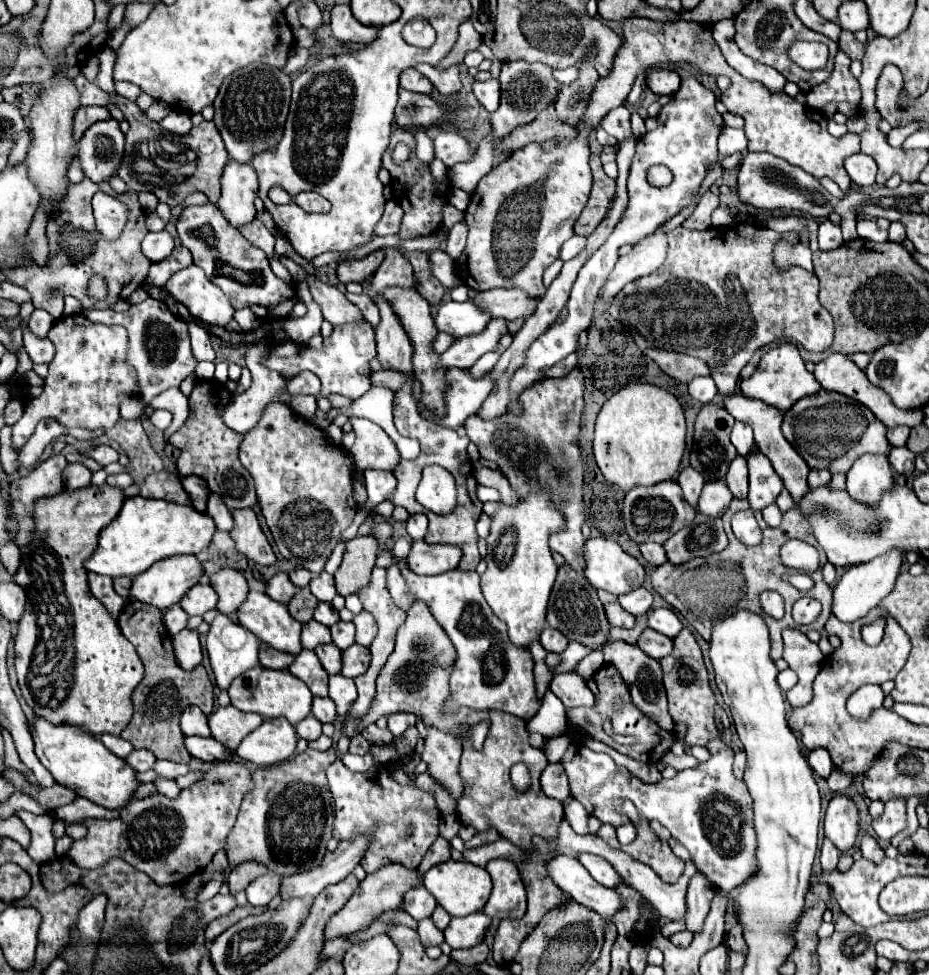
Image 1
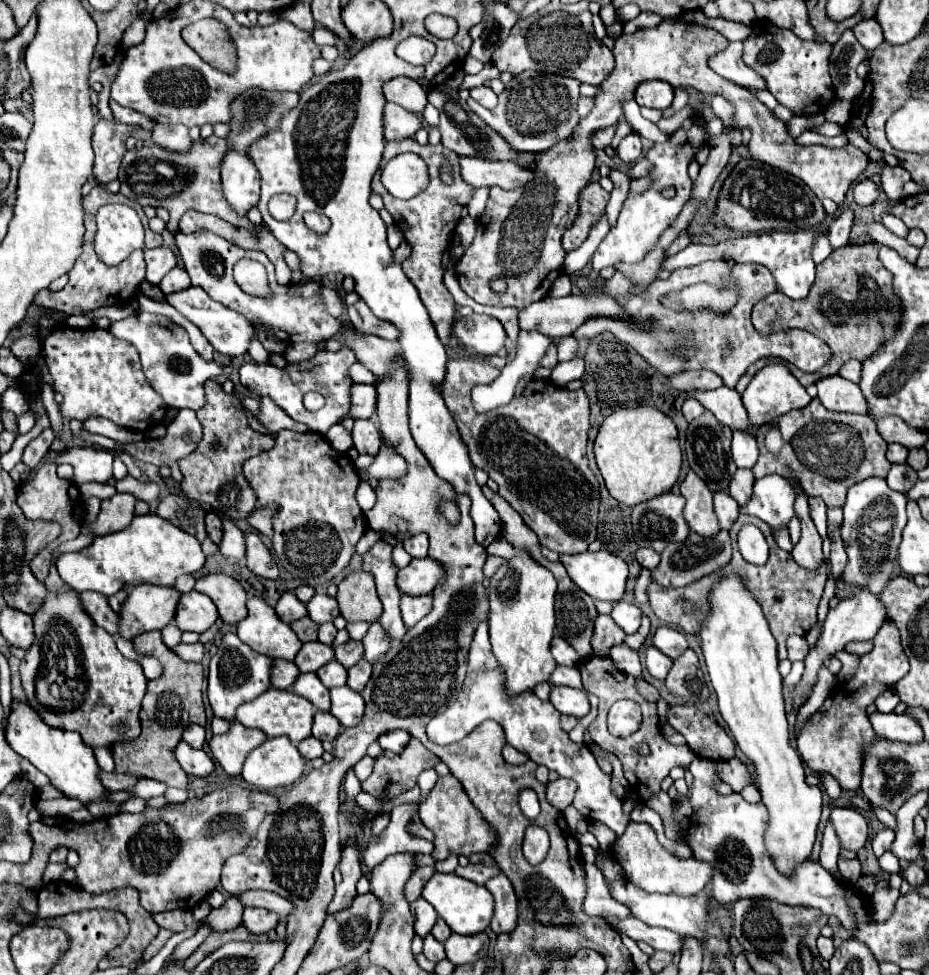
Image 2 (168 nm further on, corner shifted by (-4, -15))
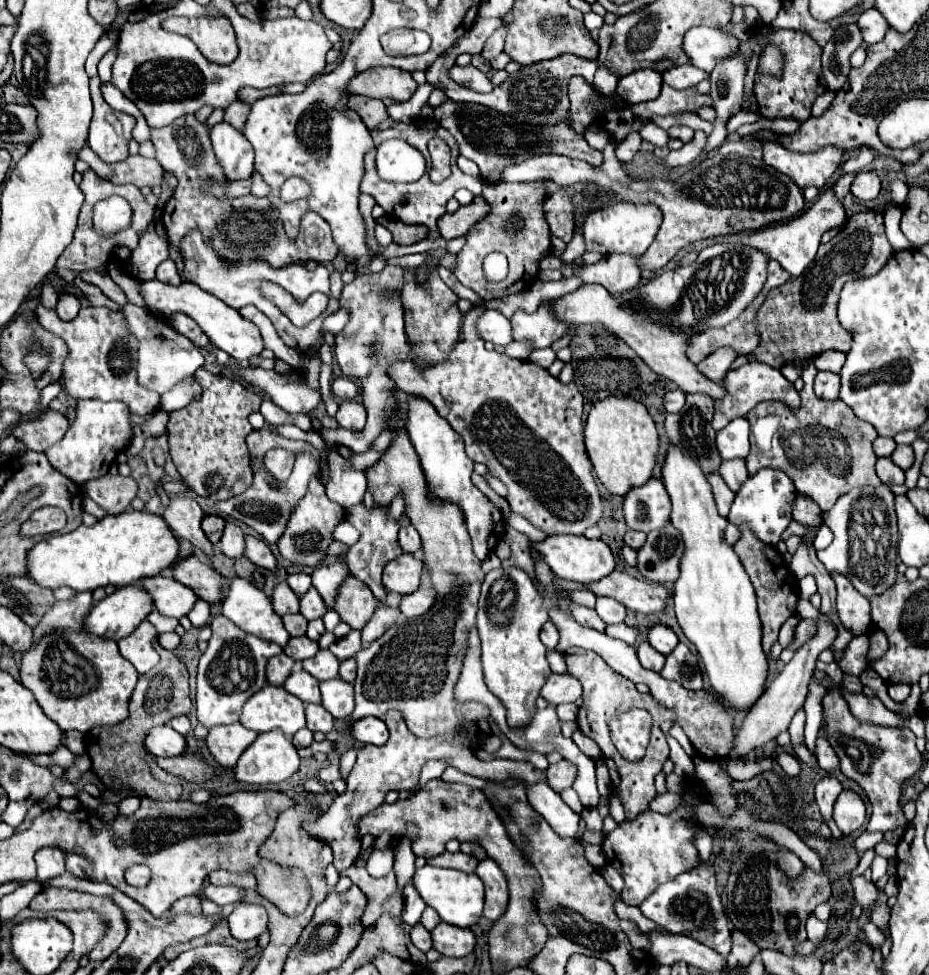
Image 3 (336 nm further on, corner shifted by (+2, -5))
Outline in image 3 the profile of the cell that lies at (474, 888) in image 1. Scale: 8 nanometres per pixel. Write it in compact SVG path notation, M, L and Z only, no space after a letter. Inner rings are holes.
M425 865L415 871L413 885L423 897L423 901L429 907L433 907L445 923L451 923L457 927L471 927L479 921L483 913L483 883L475 873L463 873L455 869Z

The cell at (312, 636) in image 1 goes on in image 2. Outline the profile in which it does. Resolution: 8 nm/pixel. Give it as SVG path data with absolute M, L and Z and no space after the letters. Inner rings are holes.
M311 641L311 643L305 643L297 653L295 665L299 667L299 671L309 673L309 671L317 671L325 663L329 663L333 657L335 657L333 647L321 645L319 641Z

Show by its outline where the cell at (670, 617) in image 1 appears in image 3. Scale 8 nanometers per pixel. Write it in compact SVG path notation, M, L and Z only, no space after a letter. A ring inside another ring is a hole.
M655 625L653 629L649 629L649 643L661 655L669 655L679 641L677 641L677 635L673 633L673 629L669 629L665 625Z

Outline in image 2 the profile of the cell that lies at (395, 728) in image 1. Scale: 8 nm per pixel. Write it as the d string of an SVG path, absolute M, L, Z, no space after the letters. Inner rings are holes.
M389 731L389 733L383 733L379 737L379 745L385 749L385 751L393 751L393 753L401 753L405 749L405 745L409 743L411 735L407 731Z

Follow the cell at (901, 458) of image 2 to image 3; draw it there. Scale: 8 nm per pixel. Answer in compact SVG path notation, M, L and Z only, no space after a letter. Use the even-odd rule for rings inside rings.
M877 437L873 443L873 451L877 457L889 457L895 451L895 441L889 437Z

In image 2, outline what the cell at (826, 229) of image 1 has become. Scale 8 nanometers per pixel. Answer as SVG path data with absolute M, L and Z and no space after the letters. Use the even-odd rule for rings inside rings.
M843 209L841 215L835 217L835 221L831 223L831 227L827 231L827 237L829 237L829 243L831 243L833 249L849 245L851 227L853 227L853 211L851 209Z

